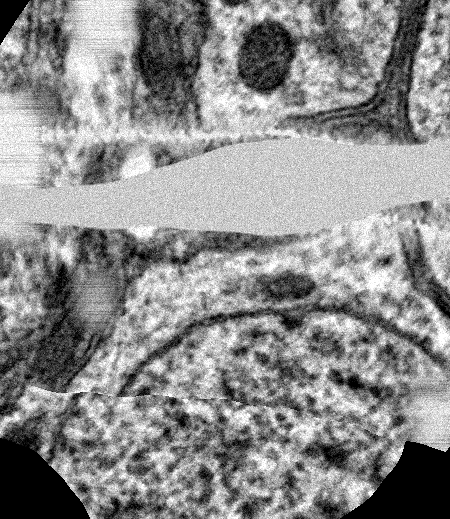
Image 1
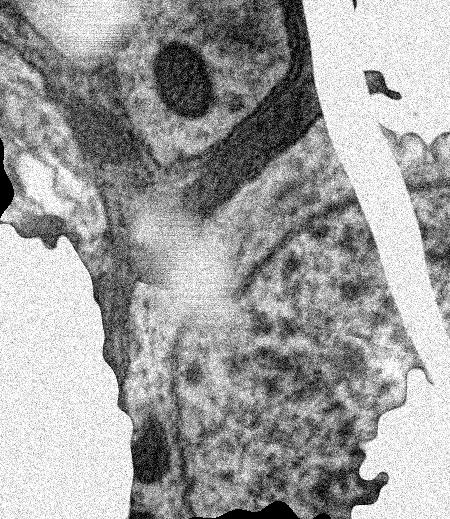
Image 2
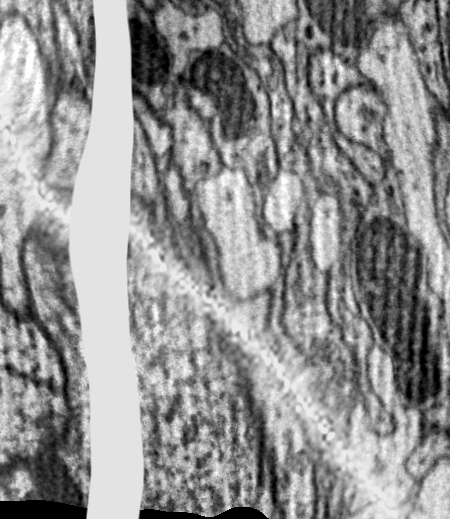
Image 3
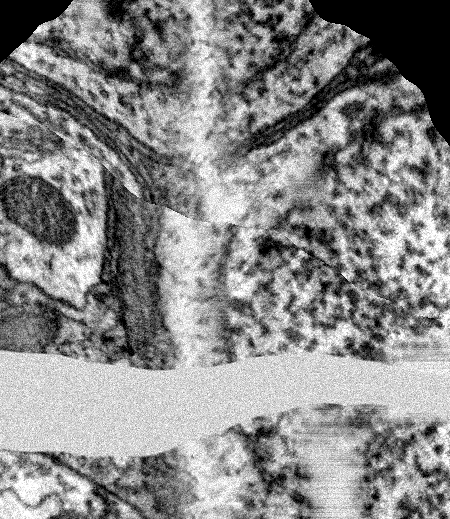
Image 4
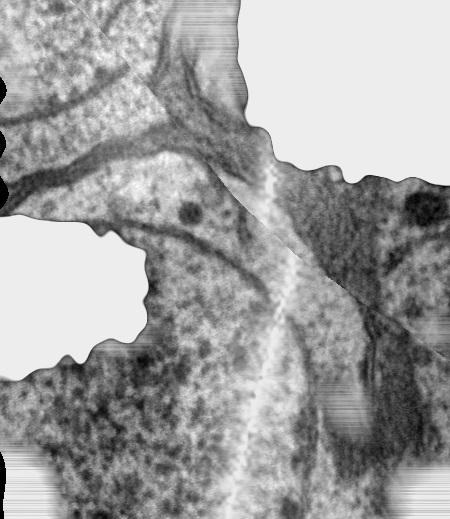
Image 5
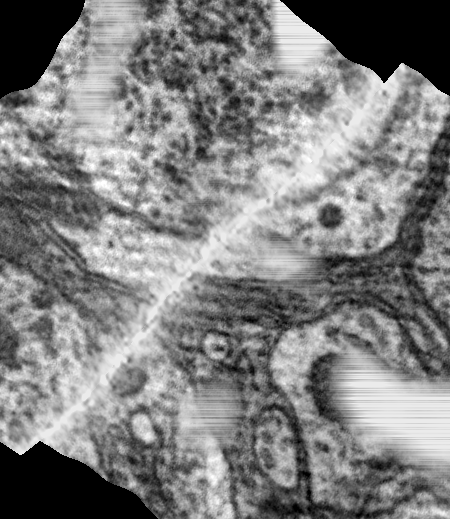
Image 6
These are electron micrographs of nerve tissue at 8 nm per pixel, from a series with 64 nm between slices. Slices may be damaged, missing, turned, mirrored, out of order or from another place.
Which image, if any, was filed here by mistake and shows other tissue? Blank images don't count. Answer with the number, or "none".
3

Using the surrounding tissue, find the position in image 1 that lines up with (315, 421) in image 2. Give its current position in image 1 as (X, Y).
(184, 480)

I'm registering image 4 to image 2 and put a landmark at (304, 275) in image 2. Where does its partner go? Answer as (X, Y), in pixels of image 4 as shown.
(261, 300)

